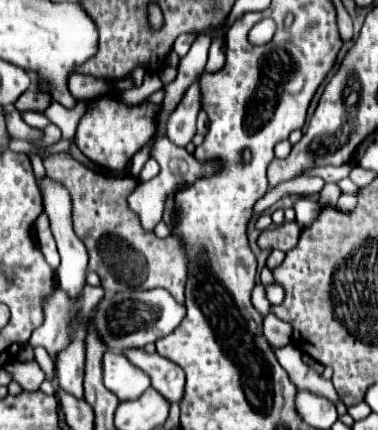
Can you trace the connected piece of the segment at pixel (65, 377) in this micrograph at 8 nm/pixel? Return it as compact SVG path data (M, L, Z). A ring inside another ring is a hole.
M87 317L79 319L75 325L73 341L71 345L57 355L57 373L59 373L59 385L65 393L83 399L83 363L85 363L85 329L87 329Z

